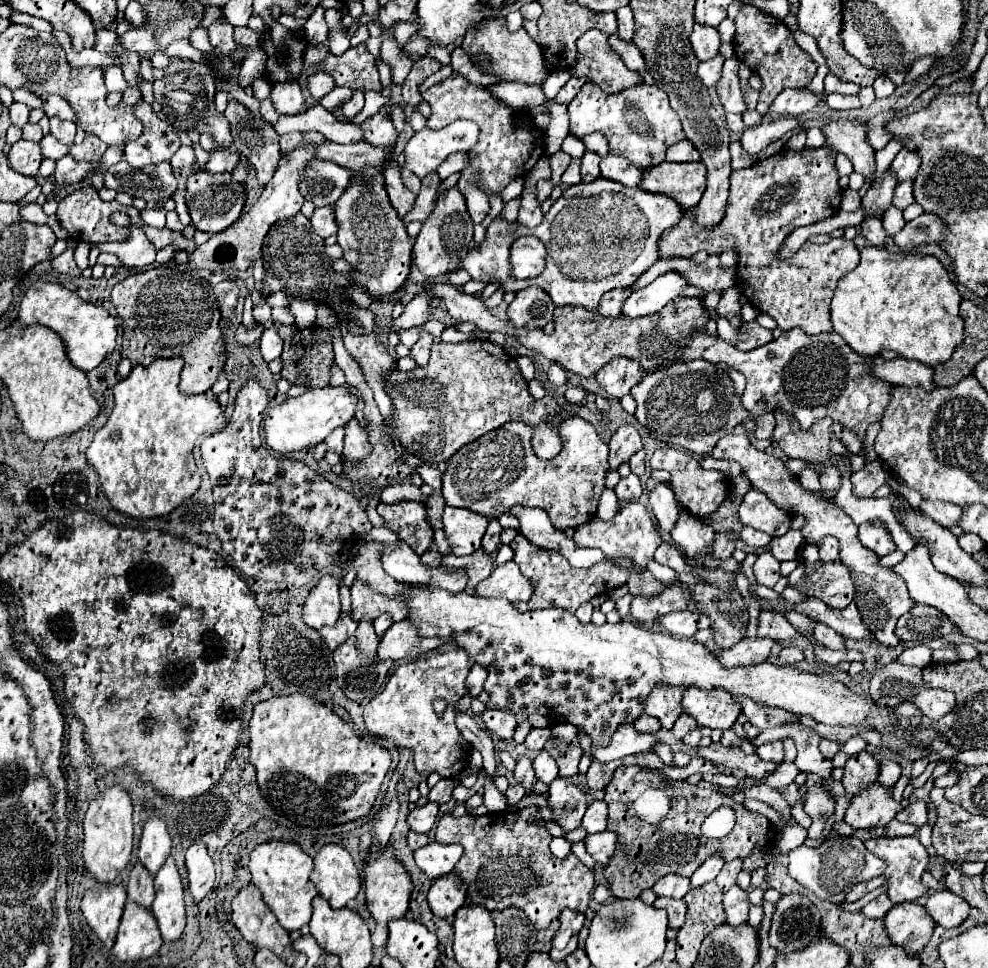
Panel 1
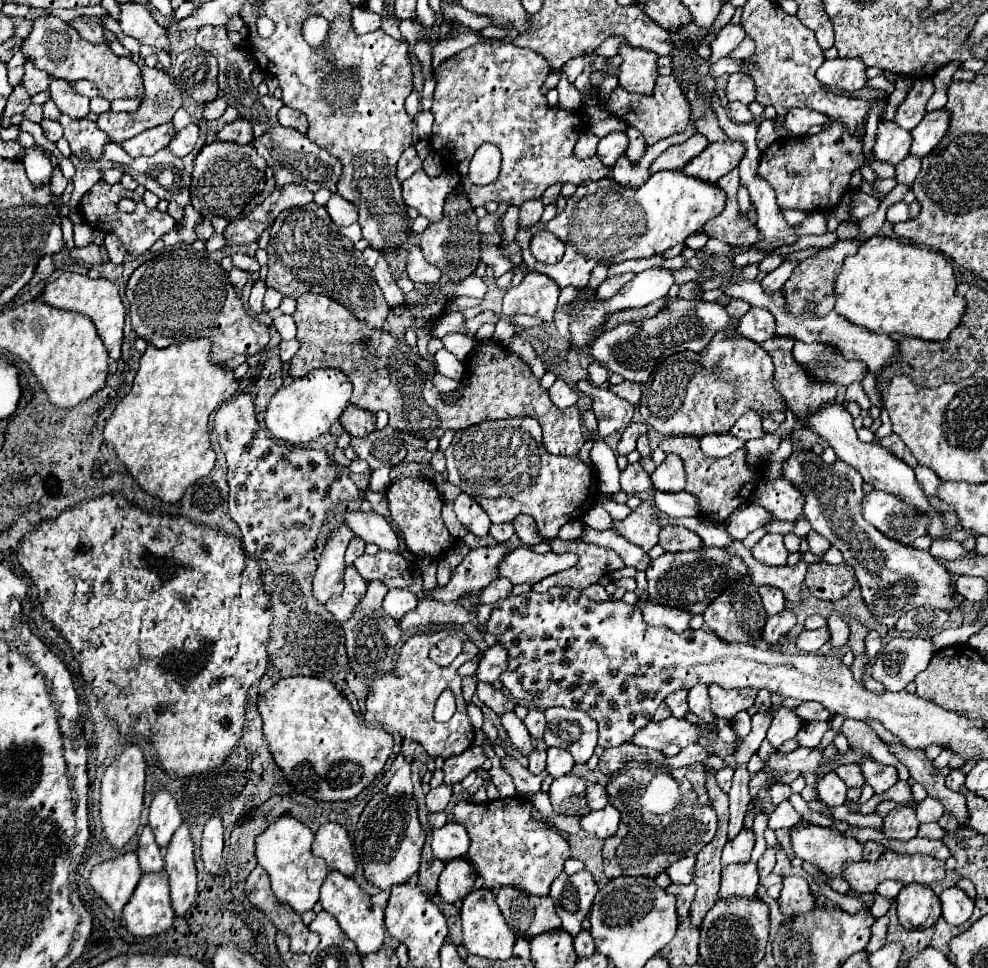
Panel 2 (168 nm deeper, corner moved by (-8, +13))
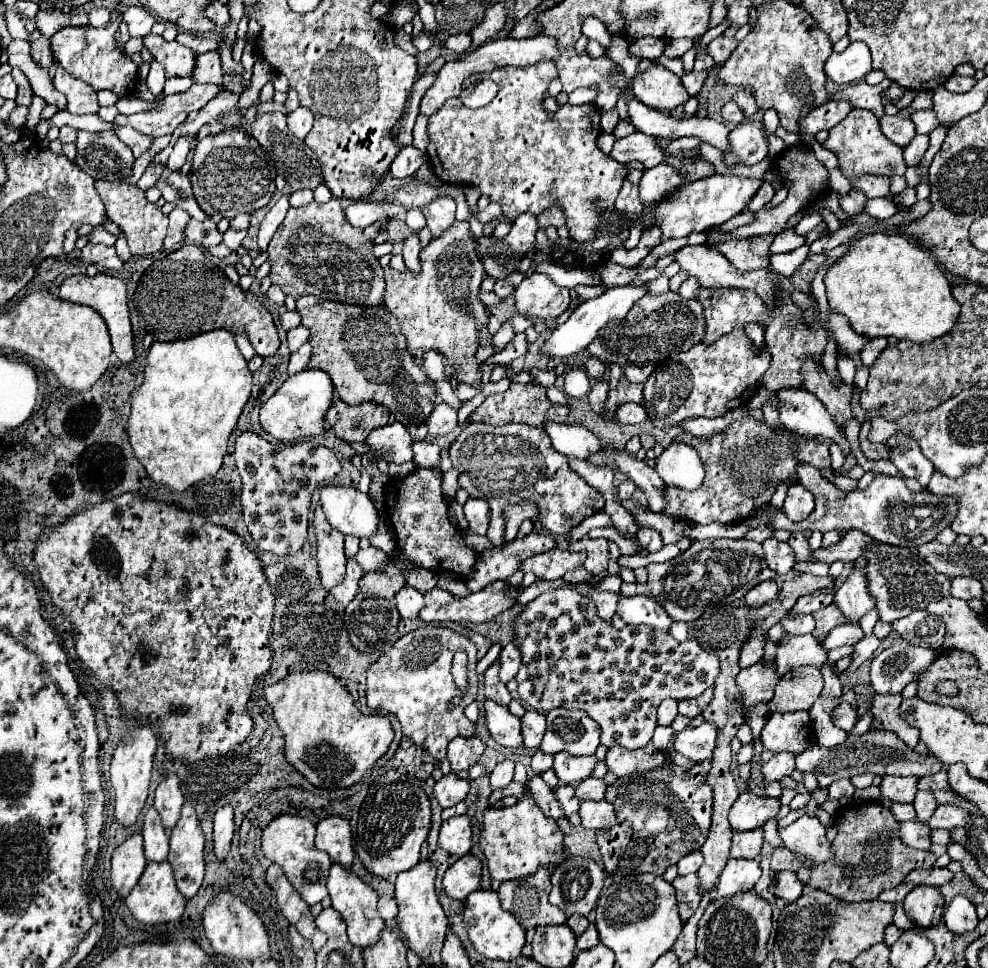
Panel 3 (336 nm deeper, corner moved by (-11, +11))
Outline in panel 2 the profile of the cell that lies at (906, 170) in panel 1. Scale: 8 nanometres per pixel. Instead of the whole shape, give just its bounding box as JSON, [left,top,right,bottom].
[912,109,950,157]

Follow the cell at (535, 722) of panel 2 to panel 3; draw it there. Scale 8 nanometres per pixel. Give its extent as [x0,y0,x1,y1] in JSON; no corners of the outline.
[521,711,545,749]

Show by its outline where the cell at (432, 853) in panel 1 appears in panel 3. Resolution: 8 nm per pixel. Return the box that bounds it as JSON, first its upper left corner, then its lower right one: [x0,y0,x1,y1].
[439,815,471,859]

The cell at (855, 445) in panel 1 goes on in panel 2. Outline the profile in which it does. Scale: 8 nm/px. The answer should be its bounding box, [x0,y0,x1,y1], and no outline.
[846,385,872,411]

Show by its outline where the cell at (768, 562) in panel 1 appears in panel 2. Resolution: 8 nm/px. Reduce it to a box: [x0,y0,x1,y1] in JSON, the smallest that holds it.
[750,533,788,567]

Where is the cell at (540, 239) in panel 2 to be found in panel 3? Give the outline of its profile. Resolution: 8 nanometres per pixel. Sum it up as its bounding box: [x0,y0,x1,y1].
[427,59,627,241]

